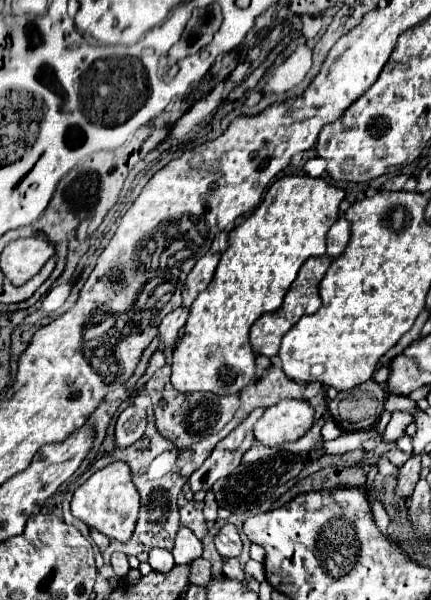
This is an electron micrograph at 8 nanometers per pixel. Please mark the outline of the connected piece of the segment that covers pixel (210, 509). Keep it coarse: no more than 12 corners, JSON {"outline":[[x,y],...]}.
{"outline":[[213,492],[205,498],[205,518],[217,520],[219,504]]}

